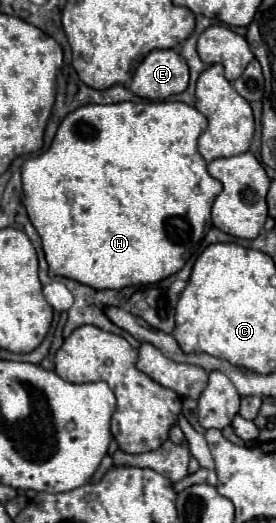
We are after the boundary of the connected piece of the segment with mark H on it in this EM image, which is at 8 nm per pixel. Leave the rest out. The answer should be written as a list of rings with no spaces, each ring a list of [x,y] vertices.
[[[127,101],[127,103],[113,103],[113,105],[83,105],[73,113],[69,113],[61,121],[51,147],[37,157],[29,157],[21,169],[23,193],[25,193],[23,203],[33,227],[41,237],[45,259],[49,263],[49,275],[75,279],[95,289],[123,289],[129,285],[151,285],[175,275],[185,265],[185,261],[193,255],[193,251],[199,247],[201,239],[205,237],[211,205],[223,189],[223,185],[207,173],[207,163],[197,153],[197,139],[205,131],[205,127],[207,127],[205,115],[201,115],[195,107],[189,107],[179,101],[149,101],[149,103]]]

